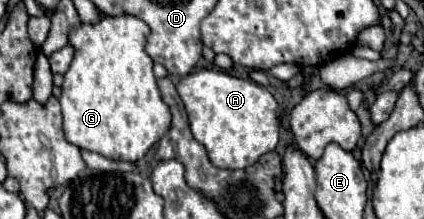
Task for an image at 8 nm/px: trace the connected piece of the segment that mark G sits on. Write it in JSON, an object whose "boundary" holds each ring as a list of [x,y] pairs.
{"boundary":[[[106,16],[98,24],[82,24],[72,30],[70,44],[76,48],[76,56],[64,74],[62,84],[62,116],[64,116],[64,138],[88,152],[102,154],[110,160],[136,162],[140,160],[170,128],[170,110],[164,104],[156,78],[152,72],[152,58],[146,54],[144,44],[148,26],[134,16]]]}

